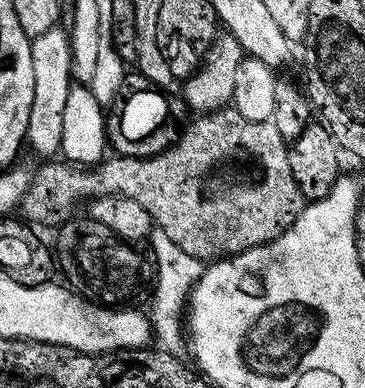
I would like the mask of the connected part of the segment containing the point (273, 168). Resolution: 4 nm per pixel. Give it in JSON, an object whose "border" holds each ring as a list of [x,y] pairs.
{"border":[[[221,107],[197,117],[200,118],[169,149],[161,148],[151,157],[112,155],[91,167],[73,165],[63,159],[49,160],[33,172],[30,187],[18,202],[18,209],[24,212],[23,220],[56,227],[73,216],[72,208],[79,201],[87,203],[93,197],[125,197],[142,203],[155,228],[166,231],[186,255],[202,262],[235,257],[247,249],[267,245],[289,229],[306,204],[290,172],[289,142],[278,135],[278,127],[274,127],[272,120],[246,119],[234,107]]]}

